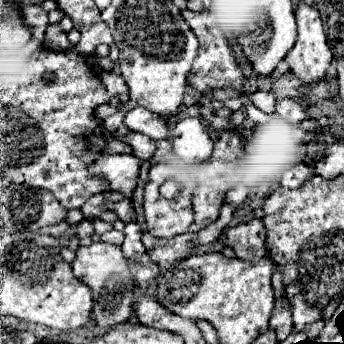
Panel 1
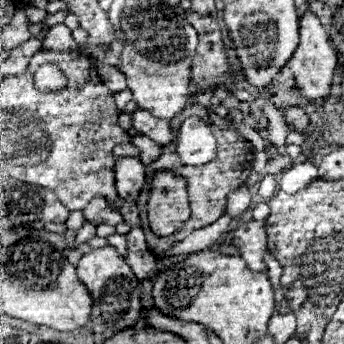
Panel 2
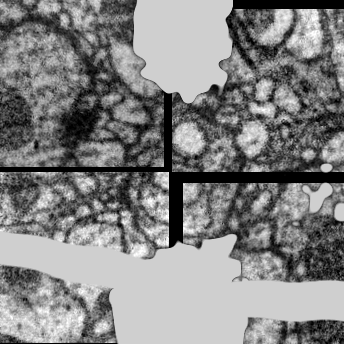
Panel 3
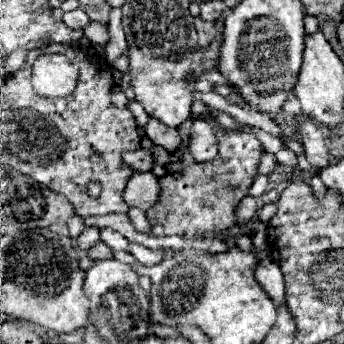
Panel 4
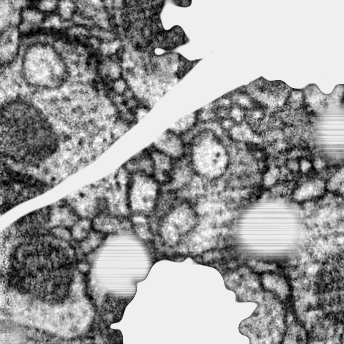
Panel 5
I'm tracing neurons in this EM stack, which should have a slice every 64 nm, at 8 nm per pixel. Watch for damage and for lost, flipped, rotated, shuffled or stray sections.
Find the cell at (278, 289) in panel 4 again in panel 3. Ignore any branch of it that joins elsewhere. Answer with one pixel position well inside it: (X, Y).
(258, 237)

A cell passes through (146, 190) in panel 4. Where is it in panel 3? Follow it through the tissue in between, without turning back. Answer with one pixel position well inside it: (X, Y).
(91, 154)

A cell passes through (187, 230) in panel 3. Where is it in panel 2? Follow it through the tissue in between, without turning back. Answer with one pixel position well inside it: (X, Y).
(169, 209)

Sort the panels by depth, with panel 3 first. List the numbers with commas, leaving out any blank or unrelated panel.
3, 1, 2, 5, 4

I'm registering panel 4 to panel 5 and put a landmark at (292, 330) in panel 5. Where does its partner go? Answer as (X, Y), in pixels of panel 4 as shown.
(281, 314)

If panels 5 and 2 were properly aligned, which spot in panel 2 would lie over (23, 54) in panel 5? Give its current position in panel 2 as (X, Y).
(32, 67)

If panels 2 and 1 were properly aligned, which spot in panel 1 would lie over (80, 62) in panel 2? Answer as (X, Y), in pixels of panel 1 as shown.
(80, 62)

